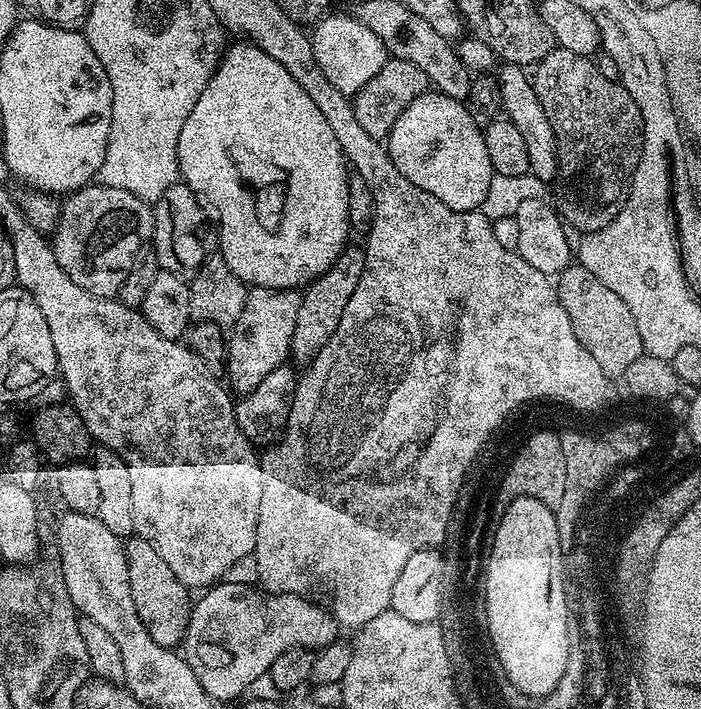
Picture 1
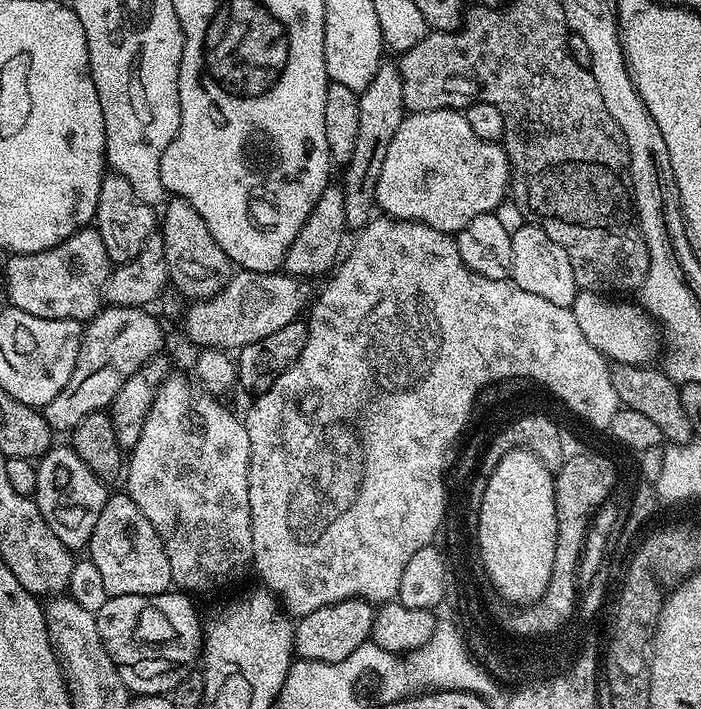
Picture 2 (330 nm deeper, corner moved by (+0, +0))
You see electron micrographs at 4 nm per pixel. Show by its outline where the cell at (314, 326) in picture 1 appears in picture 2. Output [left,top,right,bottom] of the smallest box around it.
[343,63,406,230]

